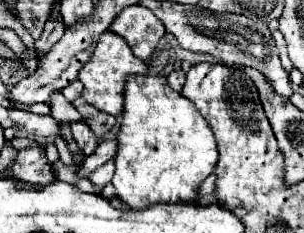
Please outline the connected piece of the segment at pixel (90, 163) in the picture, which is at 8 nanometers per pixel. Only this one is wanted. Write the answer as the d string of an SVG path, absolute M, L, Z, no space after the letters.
M101 141L99 147L95 149L95 153L85 157L85 163L83 163L83 169L79 169L79 175L85 177L85 173L91 173L93 169L97 169L107 163L109 159L113 159L115 151L117 151L117 141Z

